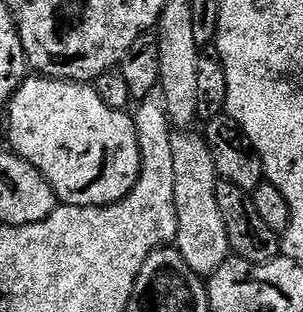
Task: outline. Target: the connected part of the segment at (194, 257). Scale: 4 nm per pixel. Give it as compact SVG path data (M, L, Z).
M178 131L173 136L172 171L176 171L176 215L178 216L176 248L184 263L188 263L192 271L196 271L203 279L209 279L225 264L232 253L228 231L224 227L224 215L220 215L220 203L216 199L216 187L220 178L212 151L201 136L193 137L190 131Z

